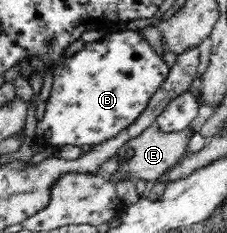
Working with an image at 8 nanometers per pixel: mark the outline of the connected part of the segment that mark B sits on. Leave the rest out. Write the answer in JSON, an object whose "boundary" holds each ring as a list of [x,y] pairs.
{"boundary":[[[141,30],[115,31],[87,43],[54,68],[52,91],[45,116],[37,124],[37,138],[53,147],[101,145],[141,117],[170,68]]]}

